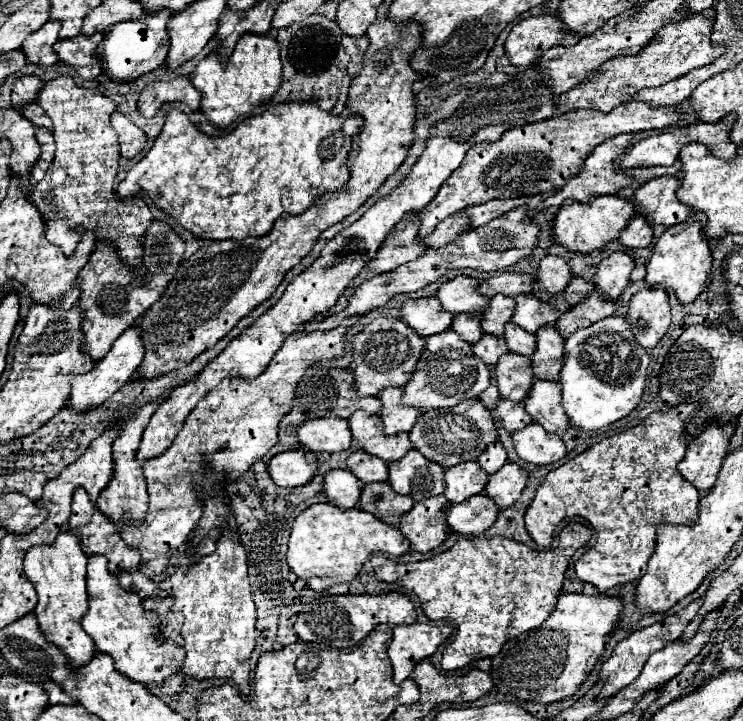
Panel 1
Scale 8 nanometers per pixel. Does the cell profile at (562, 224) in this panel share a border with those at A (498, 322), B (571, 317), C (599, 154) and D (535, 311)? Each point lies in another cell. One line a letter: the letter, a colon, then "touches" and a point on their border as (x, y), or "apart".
A: apart
B: apart
C: touches (588, 198)
D: apart

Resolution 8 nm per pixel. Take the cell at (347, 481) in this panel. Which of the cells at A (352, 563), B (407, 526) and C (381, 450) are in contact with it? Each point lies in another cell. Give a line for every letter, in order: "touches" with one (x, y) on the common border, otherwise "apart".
A: touches (341, 507)
B: apart
C: apart

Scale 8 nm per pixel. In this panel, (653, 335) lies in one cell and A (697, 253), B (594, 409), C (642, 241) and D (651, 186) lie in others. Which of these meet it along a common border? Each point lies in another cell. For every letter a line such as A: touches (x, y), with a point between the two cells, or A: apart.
A: touches (657, 286)
B: touches (633, 334)
C: apart
D: apart

